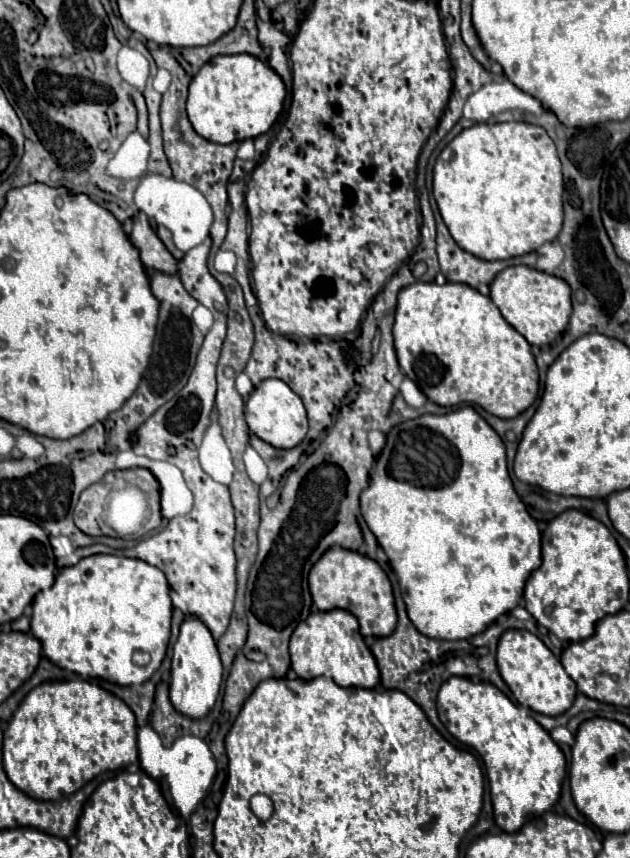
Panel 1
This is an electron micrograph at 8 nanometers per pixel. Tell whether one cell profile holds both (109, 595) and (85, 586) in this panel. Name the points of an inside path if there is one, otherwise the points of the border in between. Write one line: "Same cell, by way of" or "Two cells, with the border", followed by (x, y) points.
Same cell, by way of (98, 585)

